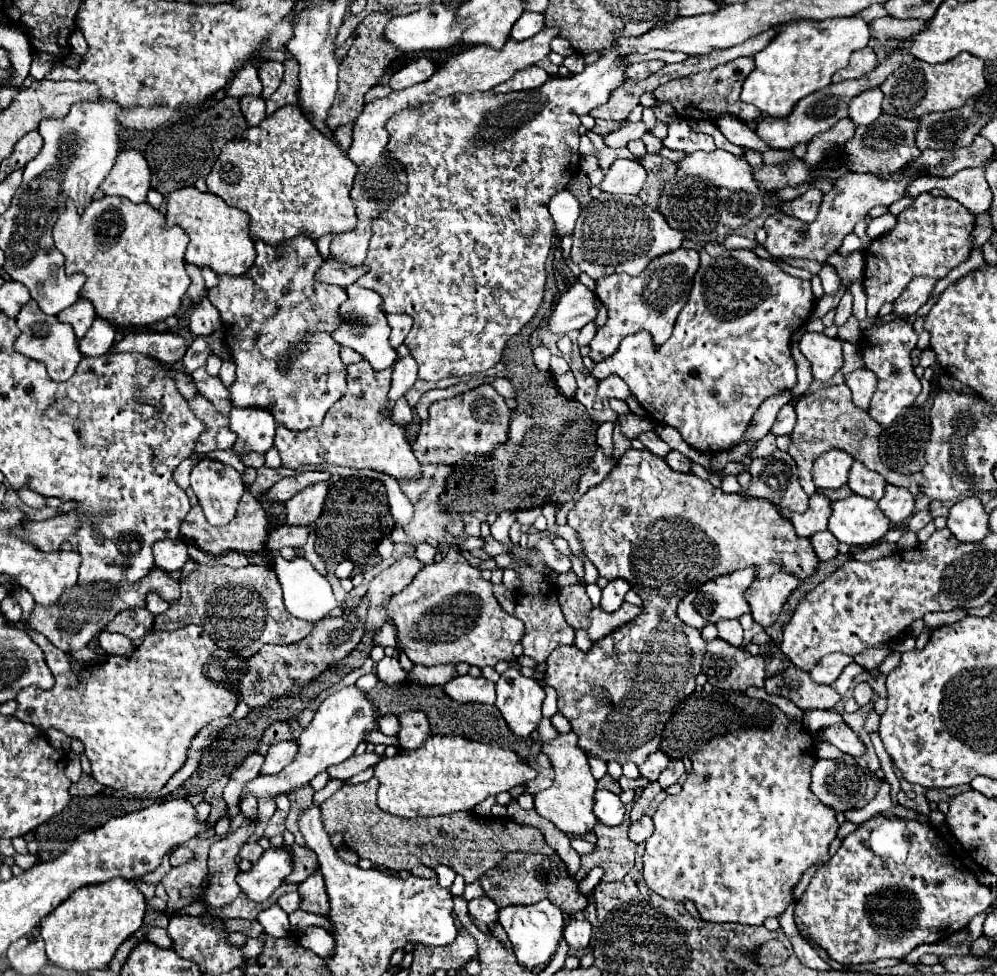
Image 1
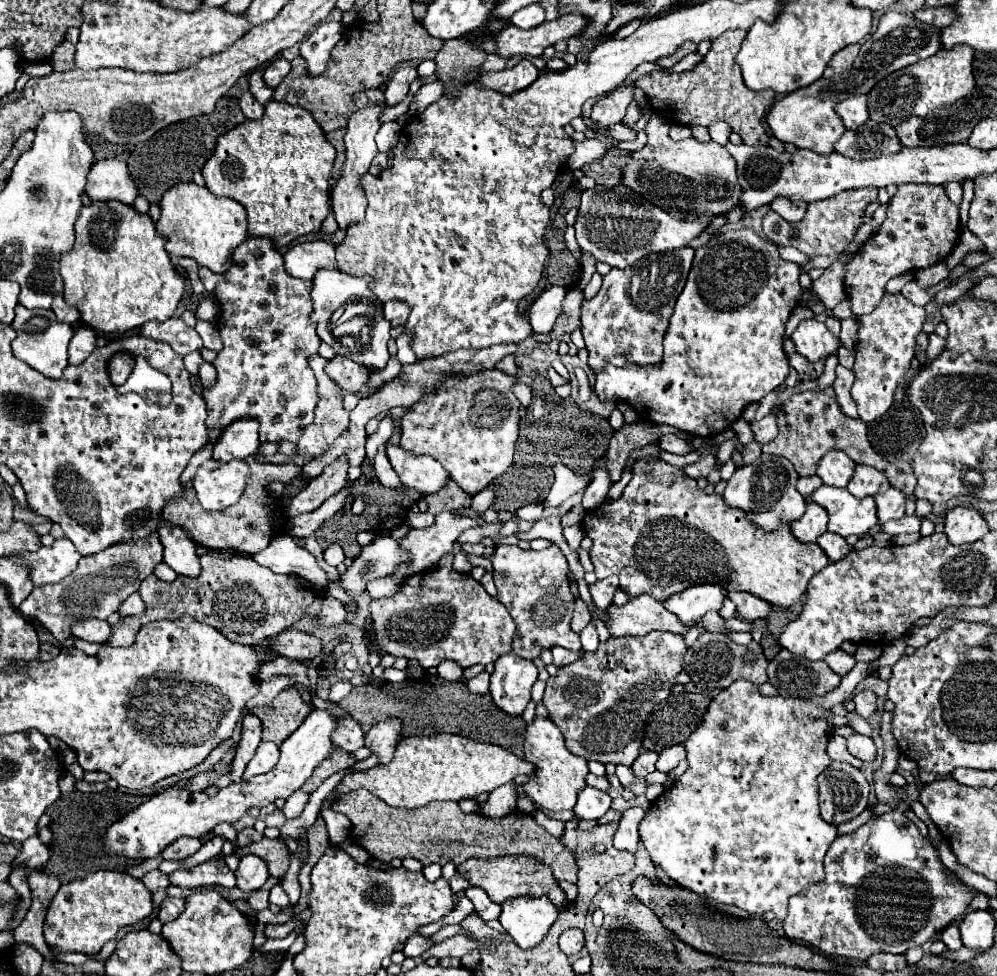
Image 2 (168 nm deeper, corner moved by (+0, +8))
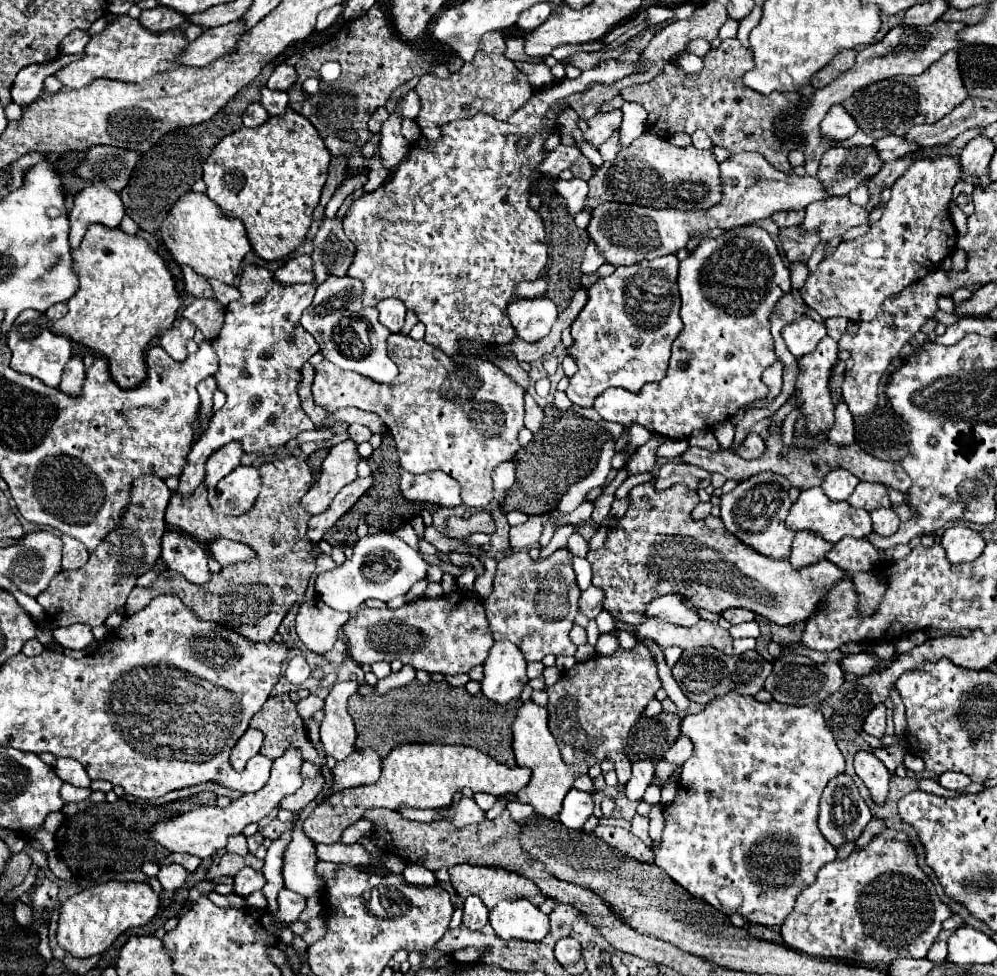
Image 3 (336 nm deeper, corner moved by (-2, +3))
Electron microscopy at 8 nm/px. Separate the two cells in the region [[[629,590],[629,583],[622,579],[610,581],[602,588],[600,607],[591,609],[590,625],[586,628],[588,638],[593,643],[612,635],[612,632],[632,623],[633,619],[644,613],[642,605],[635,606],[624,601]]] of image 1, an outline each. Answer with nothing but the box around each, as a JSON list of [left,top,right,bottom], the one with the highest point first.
[[600,579,631,612],[586,601,642,643]]

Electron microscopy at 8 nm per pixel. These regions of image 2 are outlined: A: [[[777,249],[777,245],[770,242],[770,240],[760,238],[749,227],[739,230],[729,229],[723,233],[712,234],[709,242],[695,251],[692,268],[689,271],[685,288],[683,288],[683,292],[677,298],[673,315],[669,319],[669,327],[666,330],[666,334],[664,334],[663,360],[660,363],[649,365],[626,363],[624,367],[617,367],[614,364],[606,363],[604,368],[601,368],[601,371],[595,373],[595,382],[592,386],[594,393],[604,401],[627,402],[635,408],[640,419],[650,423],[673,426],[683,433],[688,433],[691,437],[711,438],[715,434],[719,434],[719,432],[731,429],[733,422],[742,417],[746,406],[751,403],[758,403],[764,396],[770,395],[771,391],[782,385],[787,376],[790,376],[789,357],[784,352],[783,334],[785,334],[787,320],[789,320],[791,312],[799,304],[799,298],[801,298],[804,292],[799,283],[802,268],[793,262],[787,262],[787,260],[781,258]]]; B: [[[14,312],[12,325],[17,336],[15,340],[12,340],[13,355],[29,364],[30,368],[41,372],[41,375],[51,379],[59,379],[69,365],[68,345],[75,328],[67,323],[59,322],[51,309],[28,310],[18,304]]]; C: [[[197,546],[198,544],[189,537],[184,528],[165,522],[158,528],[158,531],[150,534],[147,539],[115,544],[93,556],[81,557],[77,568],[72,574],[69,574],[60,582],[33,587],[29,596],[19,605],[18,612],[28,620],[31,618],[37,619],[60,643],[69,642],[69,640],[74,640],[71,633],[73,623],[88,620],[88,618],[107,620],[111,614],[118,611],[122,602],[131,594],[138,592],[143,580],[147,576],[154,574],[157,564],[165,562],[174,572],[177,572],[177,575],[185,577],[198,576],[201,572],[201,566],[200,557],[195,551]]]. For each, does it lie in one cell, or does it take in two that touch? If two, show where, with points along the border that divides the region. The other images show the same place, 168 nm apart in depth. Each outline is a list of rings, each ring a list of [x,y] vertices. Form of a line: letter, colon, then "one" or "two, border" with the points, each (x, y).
A: one
B: one
C: two, border (158, 531), (157, 536), (163, 548), (163, 561)

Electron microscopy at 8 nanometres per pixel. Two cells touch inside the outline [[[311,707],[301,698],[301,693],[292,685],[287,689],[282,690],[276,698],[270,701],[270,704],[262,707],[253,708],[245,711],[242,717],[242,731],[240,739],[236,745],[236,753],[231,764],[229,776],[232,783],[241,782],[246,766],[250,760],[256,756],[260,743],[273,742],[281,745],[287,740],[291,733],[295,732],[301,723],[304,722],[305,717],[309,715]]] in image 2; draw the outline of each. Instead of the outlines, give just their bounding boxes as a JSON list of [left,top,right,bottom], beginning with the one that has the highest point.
[[249,685,312,745],[229,711,262,783]]

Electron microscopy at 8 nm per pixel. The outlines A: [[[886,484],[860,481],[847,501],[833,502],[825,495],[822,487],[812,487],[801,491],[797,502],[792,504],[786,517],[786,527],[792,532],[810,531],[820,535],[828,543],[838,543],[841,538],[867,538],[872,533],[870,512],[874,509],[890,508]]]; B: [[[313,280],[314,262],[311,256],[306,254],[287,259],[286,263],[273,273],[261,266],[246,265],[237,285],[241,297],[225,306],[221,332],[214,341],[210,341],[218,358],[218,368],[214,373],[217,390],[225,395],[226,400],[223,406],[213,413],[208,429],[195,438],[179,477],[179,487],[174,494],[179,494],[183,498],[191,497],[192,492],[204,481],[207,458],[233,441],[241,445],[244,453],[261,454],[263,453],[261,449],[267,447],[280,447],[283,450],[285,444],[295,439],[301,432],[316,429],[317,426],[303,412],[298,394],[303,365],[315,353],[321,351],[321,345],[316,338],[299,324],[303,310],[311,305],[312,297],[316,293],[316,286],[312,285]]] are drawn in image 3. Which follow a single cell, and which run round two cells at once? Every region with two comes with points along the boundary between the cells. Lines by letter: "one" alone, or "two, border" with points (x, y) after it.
A: two, border (845, 502), (857, 508), (869, 512)
B: two, border (272, 273), (271, 276), (282, 284), (311, 284)

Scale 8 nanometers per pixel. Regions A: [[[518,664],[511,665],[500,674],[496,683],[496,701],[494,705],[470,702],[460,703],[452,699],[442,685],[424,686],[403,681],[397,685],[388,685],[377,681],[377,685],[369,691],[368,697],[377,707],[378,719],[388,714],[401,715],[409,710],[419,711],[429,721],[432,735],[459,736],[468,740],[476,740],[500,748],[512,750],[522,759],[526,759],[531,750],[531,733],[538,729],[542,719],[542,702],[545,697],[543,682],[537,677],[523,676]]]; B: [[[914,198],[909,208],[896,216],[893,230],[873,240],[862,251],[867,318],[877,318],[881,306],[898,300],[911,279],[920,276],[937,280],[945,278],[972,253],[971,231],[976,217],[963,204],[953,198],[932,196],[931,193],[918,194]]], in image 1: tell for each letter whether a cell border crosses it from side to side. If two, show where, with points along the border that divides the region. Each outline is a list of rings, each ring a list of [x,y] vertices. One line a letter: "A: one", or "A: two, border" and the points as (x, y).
A: two, border (494, 704), (504, 722), (513, 732), (518, 736), (529, 737)
B: one

